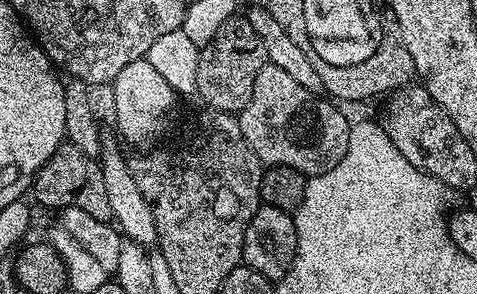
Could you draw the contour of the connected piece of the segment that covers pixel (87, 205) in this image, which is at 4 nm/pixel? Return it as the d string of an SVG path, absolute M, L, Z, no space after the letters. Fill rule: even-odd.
M62 143L43 163L43 167L34 177L31 186L32 196L37 196L41 205L49 209L60 211L67 207L79 207L79 211L87 211L87 215L95 215L95 219L112 222L114 220L111 211L111 204L107 199L106 184L103 183L103 171L100 160L96 157L89 157L79 147L68 143Z

